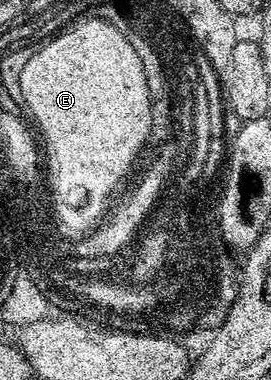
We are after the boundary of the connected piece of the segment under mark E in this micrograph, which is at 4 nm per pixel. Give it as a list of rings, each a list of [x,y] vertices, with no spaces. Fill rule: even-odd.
[[[109,19],[85,20],[37,49],[20,77],[20,100],[34,115],[33,123],[39,124],[50,139],[53,187],[60,195],[62,217],[69,224],[77,220],[94,226],[100,220],[98,212],[105,213],[111,207],[110,195],[129,178],[146,139],[151,139],[153,110],[144,66],[128,38]]]

